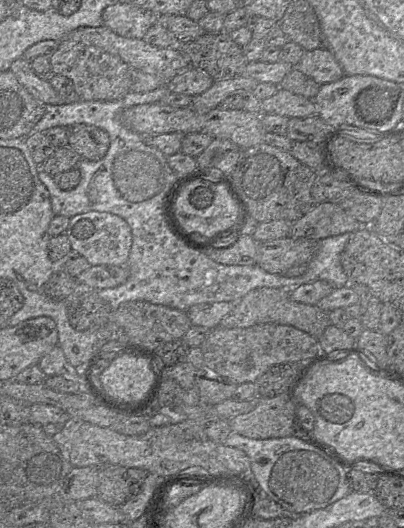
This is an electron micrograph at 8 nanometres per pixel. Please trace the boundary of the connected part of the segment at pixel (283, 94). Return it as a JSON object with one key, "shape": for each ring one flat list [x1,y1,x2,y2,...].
{"shape":[[284,88,261,101,263,114,274,114,288,118,306,118,317,115,317,106,313,99,307,99,296,95]]}

